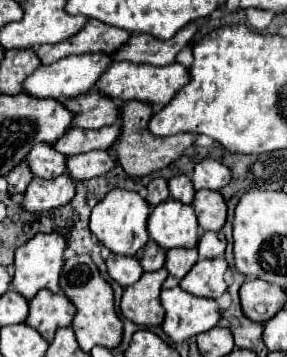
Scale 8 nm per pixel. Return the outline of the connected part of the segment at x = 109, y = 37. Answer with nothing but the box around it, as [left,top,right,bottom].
[38,20,130,64]

